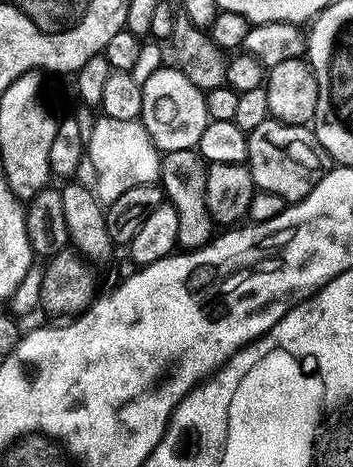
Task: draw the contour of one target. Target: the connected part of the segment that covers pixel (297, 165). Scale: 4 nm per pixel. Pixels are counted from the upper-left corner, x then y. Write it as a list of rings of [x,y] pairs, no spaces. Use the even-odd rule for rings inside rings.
[[[276,118],[265,119],[256,125],[256,129],[248,132],[249,166],[254,186],[257,190],[276,193],[276,197],[284,197],[287,204],[298,203],[326,176],[328,156],[313,130],[306,125],[288,125]]]

